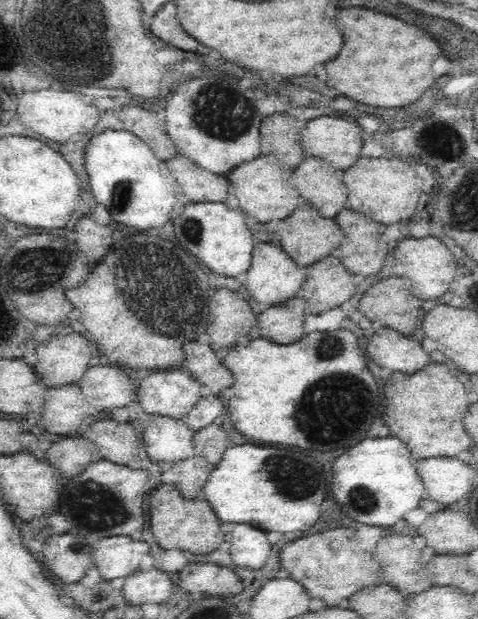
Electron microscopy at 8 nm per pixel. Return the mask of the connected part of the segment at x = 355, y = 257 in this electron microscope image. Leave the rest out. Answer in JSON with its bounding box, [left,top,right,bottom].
[331,206,401,277]

